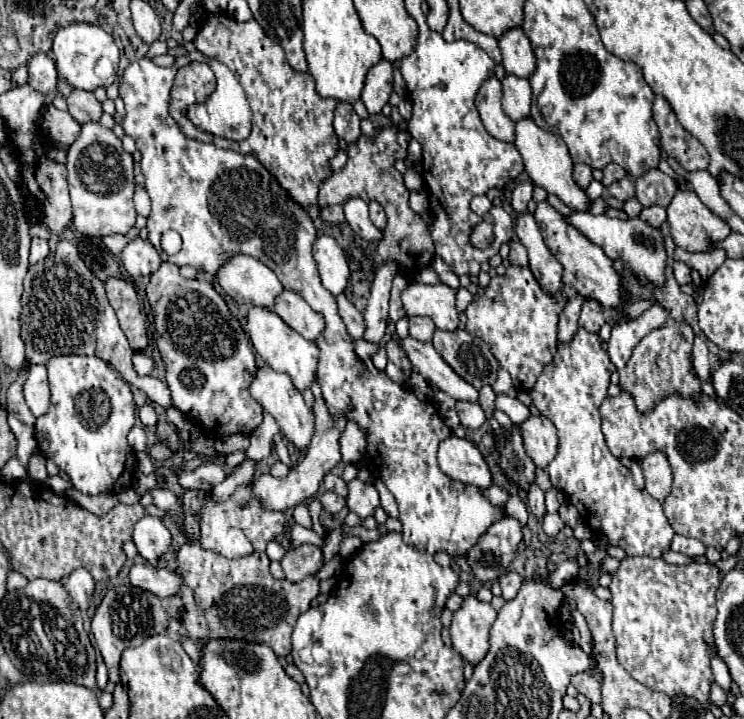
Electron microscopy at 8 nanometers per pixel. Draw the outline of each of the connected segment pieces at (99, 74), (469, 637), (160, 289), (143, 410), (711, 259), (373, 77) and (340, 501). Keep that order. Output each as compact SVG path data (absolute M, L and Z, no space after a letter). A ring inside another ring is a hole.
M71 23L61 27L53 37L53 55L57 63L57 71L73 89L93 91L95 87L107 87L117 81L119 67L119 49L113 37L103 31L99 25L91 23Z
M475 593L463 597L461 607L453 613L451 639L453 647L469 663L479 663L489 649L489 629L495 623L497 611L477 599Z
M163 263L159 271L151 275L145 295L153 309L155 343L165 363L167 385L171 389L173 405L187 417L201 421L205 433L215 439L223 435L231 435L231 433L251 433L261 423L261 413L263 413L263 407L255 399L251 399L247 391L251 377L255 373L255 357L249 347L249 337L241 329L239 321L231 315L223 297L205 279L185 279L179 273L179 267L173 263ZM189 313L191 313L191 343L187 343L189 341L189 335L187 335Z
M145 403L143 407L139 407L137 417L141 419L141 423L143 423L145 427L153 427L153 425L157 425L157 413L155 413L155 409L151 407L151 403Z
M679 247L675 249L675 261L683 261L691 269L697 269L703 281L707 281L723 265L725 259L727 259L727 255L723 249L715 249L709 253L689 253L689 251L683 251Z
M381 59L367 73L361 101L365 103L367 111L375 115L375 113L381 113L391 91L393 91L393 65L387 59Z
M325 491L323 495L319 495L319 501L321 501L323 509L325 509L327 513L331 513L331 515L339 513L339 511L345 507L345 499L339 497L339 495L335 495L335 493L331 493L331 491Z

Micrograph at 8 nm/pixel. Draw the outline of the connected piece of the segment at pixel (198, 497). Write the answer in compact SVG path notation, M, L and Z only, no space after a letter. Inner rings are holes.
M187 491L183 495L185 527L193 535L189 545L183 545L177 553L177 571L183 575L181 621L187 627L187 635L199 641L207 637L233 637L257 643L267 643L279 657L291 653L291 631L301 613L305 613L311 601L319 595L317 575L309 575L301 583L279 581L271 575L270 560L265 553L253 551L251 555L231 561L219 553L205 551L199 545L197 511L203 505L205 491ZM247 589L247 591L233 591Z

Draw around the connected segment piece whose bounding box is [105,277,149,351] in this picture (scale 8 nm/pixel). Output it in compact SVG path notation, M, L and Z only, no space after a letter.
M111 277L105 283L107 299L117 313L119 325L131 343L135 351L143 351L149 345L149 331L147 331L147 319L145 311L141 307L141 301L137 297L135 285L125 279L115 279Z

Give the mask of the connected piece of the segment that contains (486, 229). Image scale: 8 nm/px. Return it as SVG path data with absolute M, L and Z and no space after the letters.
M479 223L475 229L473 229L473 235L471 235L471 243L475 247L487 247L493 239L493 231L491 231L491 225L489 223Z

